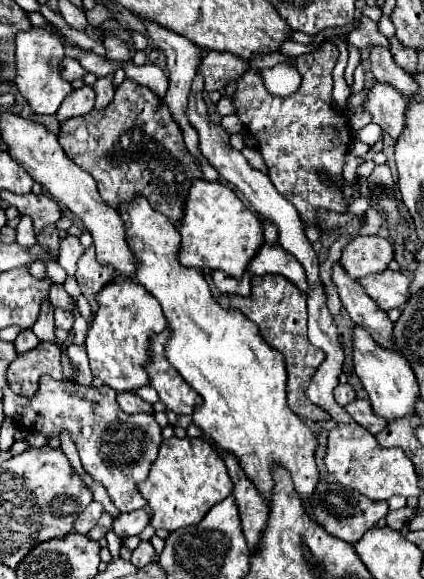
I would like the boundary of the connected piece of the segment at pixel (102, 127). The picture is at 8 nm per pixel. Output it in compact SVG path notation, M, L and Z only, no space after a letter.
M126 79L104 109L62 121L58 141L68 159L94 177L108 205L114 207L142 193L174 225L182 219L182 205L192 181L202 177L198 163L186 151L180 129L166 119L166 103L134 79Z

